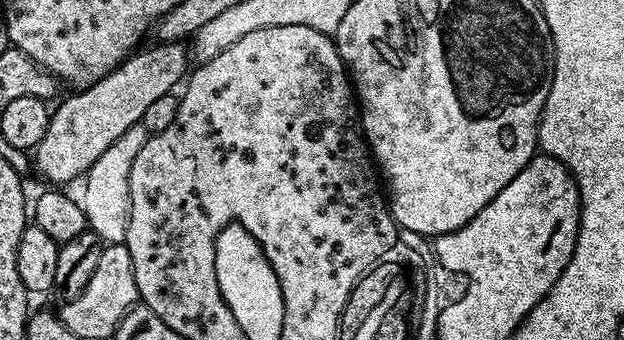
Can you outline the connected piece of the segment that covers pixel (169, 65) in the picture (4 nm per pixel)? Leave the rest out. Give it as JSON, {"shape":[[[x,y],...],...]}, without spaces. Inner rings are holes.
{"shape":[[[154,42],[154,47],[138,50],[124,59],[113,71],[88,87],[74,90],[56,108],[52,108],[47,133],[35,148],[35,171],[49,185],[65,185],[72,179],[80,180],[95,162],[131,125],[141,122],[143,113],[159,97],[170,94],[177,82],[180,84],[190,70],[191,55],[184,42]]]}

